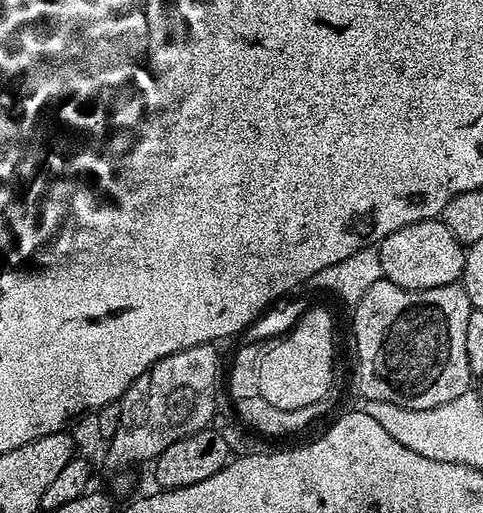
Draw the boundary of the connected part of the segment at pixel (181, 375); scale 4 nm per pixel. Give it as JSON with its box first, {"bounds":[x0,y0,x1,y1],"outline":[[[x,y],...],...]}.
{"bounds":[104,344,222,471],"outline":[[[210,344],[171,353],[134,379],[118,402],[118,431],[107,442],[108,454],[104,461],[110,468],[124,471],[127,465],[136,465],[139,461],[155,462],[156,457],[170,447],[170,443],[178,443],[178,439],[186,435],[209,428],[218,413],[216,372],[222,369],[216,349],[215,344]]]}

